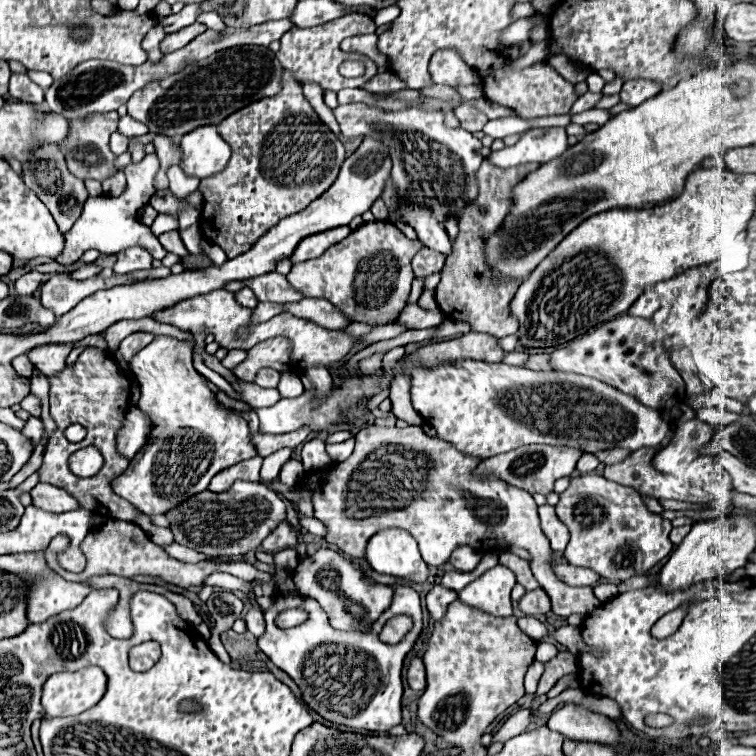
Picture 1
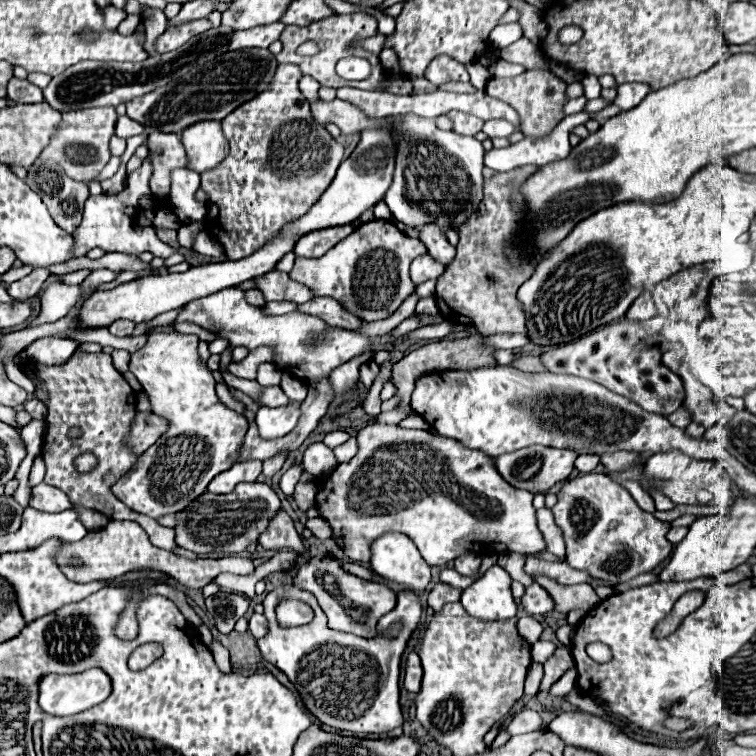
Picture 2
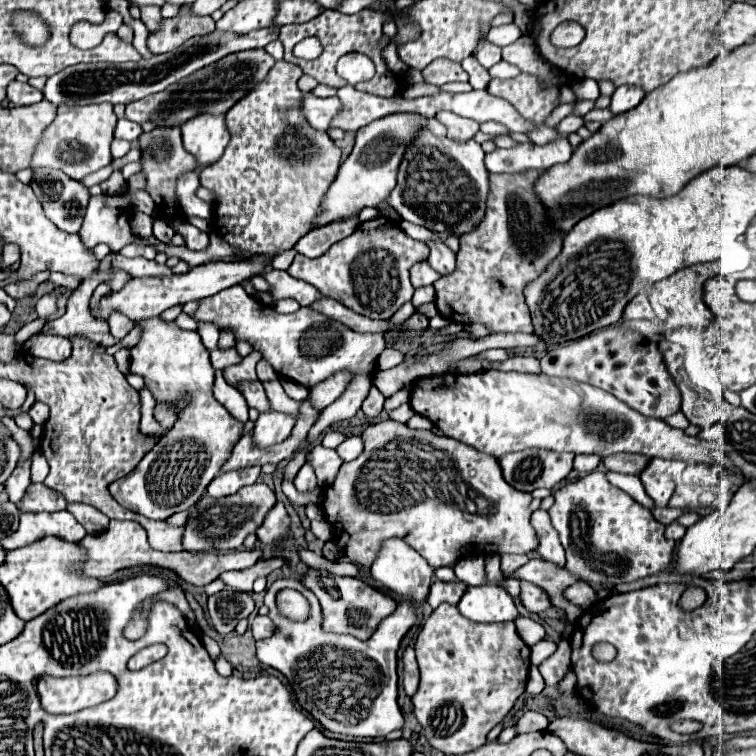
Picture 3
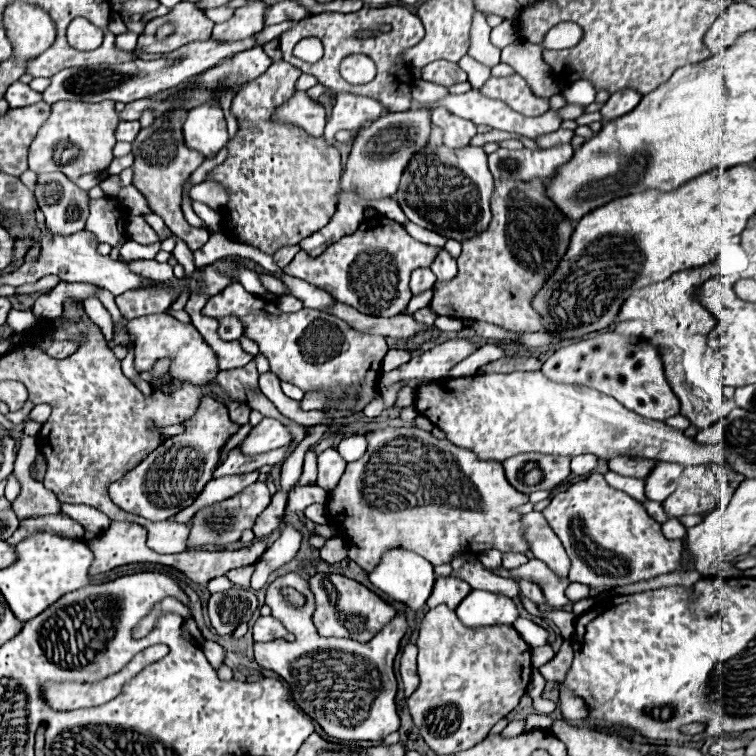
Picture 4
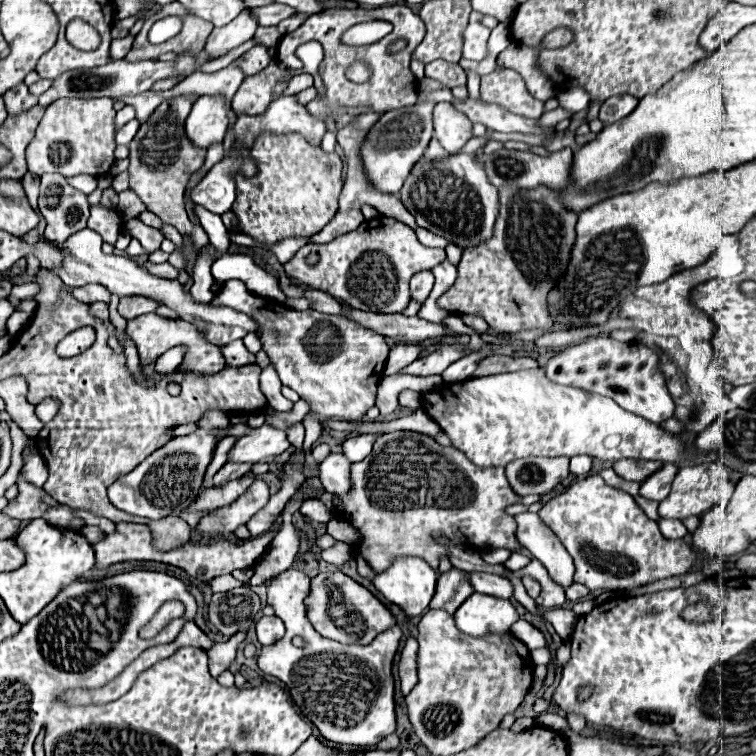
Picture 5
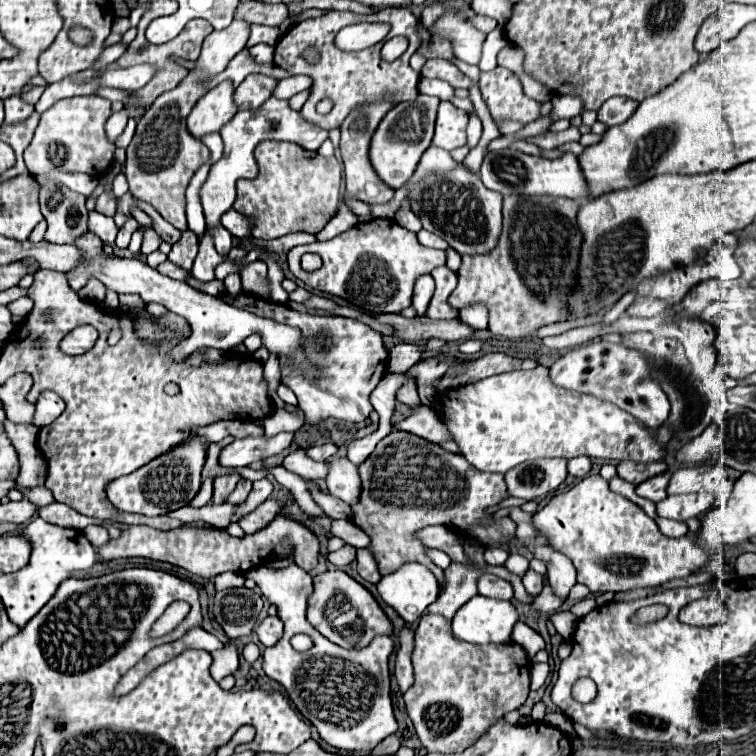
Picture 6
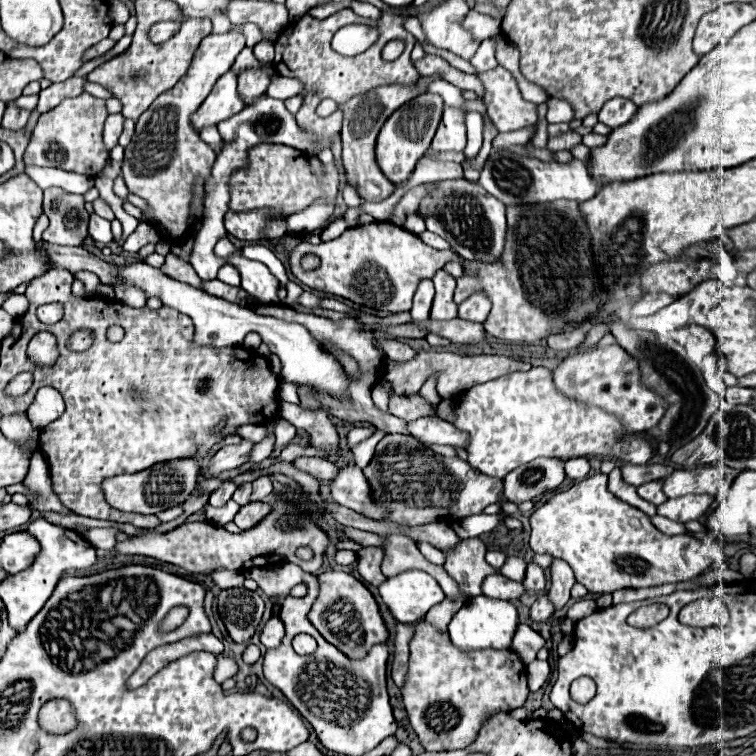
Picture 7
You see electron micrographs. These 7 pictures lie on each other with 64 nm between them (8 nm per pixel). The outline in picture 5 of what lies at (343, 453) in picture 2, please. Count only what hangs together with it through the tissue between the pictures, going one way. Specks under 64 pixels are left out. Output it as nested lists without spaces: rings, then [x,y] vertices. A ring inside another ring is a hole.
[[[360,434],[342,442],[342,452],[350,462],[360,462],[368,452],[372,452],[372,444],[378,434]]]

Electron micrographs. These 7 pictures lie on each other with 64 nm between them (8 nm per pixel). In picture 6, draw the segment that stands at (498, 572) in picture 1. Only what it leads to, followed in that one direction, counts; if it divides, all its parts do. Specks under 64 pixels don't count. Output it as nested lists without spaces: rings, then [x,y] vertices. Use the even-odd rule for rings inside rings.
[[[488,548],[484,552],[484,560],[486,564],[492,564],[492,566],[502,566],[506,560],[508,560],[508,552],[506,550],[500,550],[500,548]],[[474,596],[452,618],[452,632],[472,644],[508,642],[516,622],[518,612],[510,602]]]

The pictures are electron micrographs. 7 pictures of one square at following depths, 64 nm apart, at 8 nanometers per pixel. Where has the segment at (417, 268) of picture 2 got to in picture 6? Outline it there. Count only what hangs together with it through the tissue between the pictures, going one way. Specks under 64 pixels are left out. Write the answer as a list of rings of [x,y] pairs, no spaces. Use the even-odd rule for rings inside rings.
[[[430,274],[418,276],[414,282],[414,296],[412,296],[412,304],[416,308],[418,316],[424,316],[424,308],[428,306],[428,300],[432,298],[434,292],[434,280]]]

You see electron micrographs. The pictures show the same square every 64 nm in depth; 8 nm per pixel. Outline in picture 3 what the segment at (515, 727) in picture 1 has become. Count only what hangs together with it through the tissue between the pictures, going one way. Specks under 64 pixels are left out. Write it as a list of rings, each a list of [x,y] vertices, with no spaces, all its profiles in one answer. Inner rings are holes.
[[[530,710],[530,712],[524,712],[518,720],[516,720],[516,734],[524,734],[524,732],[538,732],[538,730],[544,730],[548,726],[548,718],[542,714],[542,712],[536,712],[536,710]]]

